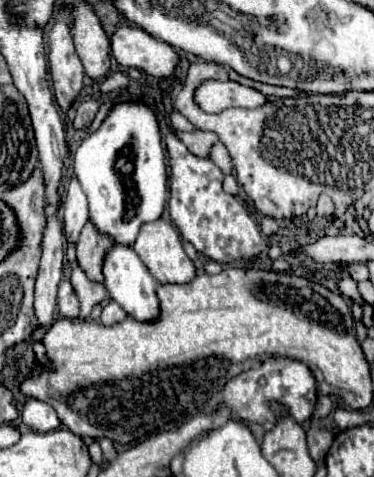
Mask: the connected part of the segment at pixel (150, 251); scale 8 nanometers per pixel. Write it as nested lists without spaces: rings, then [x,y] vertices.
[[[163,218],[141,226],[141,232],[133,244],[133,250],[137,252],[137,256],[143,260],[143,264],[149,268],[149,272],[153,274],[153,278],[159,284],[187,284],[195,278],[195,266],[183,250],[179,232],[175,230],[175,226],[171,222],[167,222]]]

